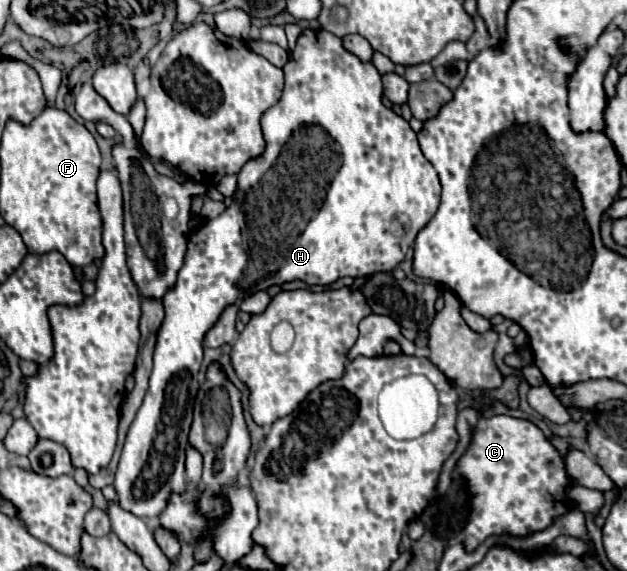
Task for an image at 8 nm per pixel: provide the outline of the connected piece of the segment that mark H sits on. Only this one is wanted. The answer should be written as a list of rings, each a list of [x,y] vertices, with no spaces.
[[[303,30],[297,38],[297,46],[295,46],[289,62],[283,66],[283,72],[285,72],[283,96],[261,118],[261,128],[263,128],[263,136],[267,142],[265,152],[261,156],[249,160],[243,166],[243,170],[239,172],[237,192],[233,194],[233,202],[225,210],[225,214],[221,214],[219,218],[203,222],[201,226],[197,226],[191,232],[189,244],[187,244],[187,254],[185,254],[185,264],[179,270],[179,280],[177,280],[175,288],[171,292],[167,292],[163,298],[165,320],[161,324],[161,330],[157,332],[157,346],[155,346],[155,356],[153,356],[155,366],[151,372],[149,390],[145,394],[145,400],[143,400],[133,424],[127,430],[127,440],[125,440],[119,468],[117,468],[115,482],[113,482],[119,506],[123,510],[139,516],[139,518],[157,518],[159,512],[163,510],[163,506],[167,504],[171,490],[173,492],[185,490],[185,446],[187,446],[187,434],[189,434],[191,418],[193,418],[193,402],[195,402],[195,394],[199,390],[197,376],[199,376],[199,368],[203,362],[203,336],[215,324],[215,320],[225,310],[225,306],[235,304],[239,298],[245,298],[247,294],[251,294],[255,290],[267,290],[273,284],[283,284],[289,280],[301,280],[307,284],[333,284],[335,280],[345,278],[345,276],[357,278],[357,276],[371,276],[377,272],[387,272],[387,270],[395,268],[405,258],[405,252],[413,244],[417,232],[433,218],[433,214],[437,212],[437,206],[439,206],[439,196],[441,196],[439,176],[437,176],[435,168],[425,160],[425,156],[417,144],[417,134],[411,130],[409,122],[403,120],[401,116],[397,116],[393,110],[383,106],[383,102],[381,102],[383,100],[381,74],[375,70],[375,66],[371,62],[365,64],[359,58],[355,58],[353,52],[345,50],[343,40],[331,32]]]

